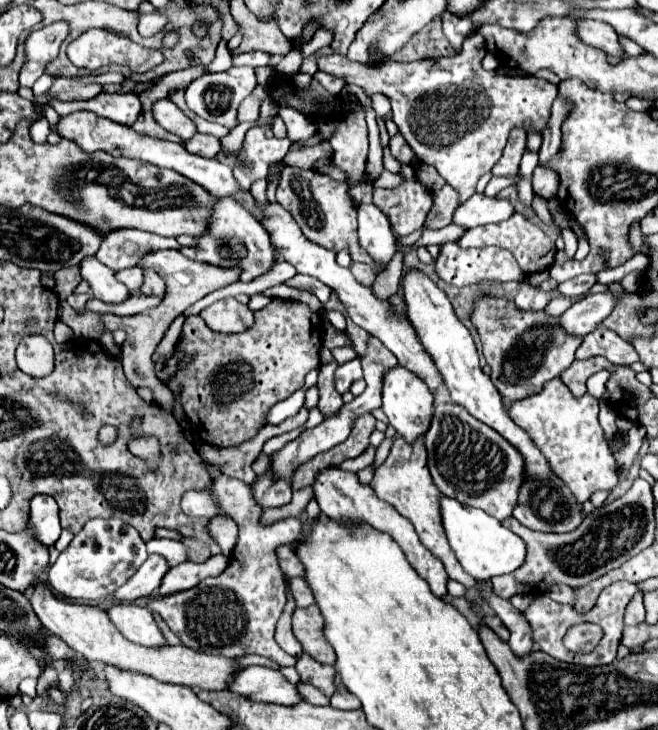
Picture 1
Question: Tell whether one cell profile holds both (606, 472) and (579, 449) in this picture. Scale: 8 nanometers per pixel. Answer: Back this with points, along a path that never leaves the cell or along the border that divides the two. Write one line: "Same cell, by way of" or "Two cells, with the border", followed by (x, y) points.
Same cell, by way of (593, 461)

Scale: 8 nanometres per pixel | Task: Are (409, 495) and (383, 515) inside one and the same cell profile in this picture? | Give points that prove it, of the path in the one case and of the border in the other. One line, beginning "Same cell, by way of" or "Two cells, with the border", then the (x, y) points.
Two cells, with the border (370, 484), (381, 501), (393, 506), (398, 514), (404, 516), (405, 519), (408, 519), (413, 524), (420, 542), (436, 558), (442, 561), (445, 569)

